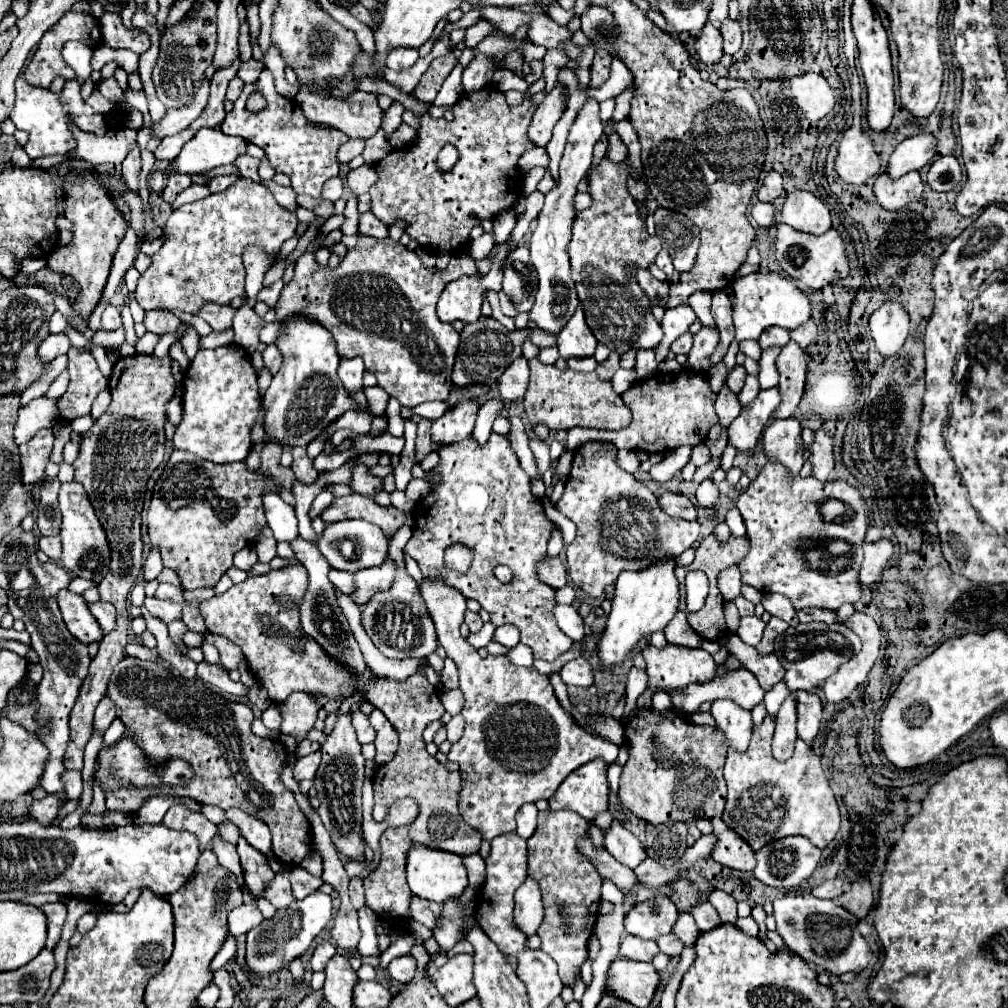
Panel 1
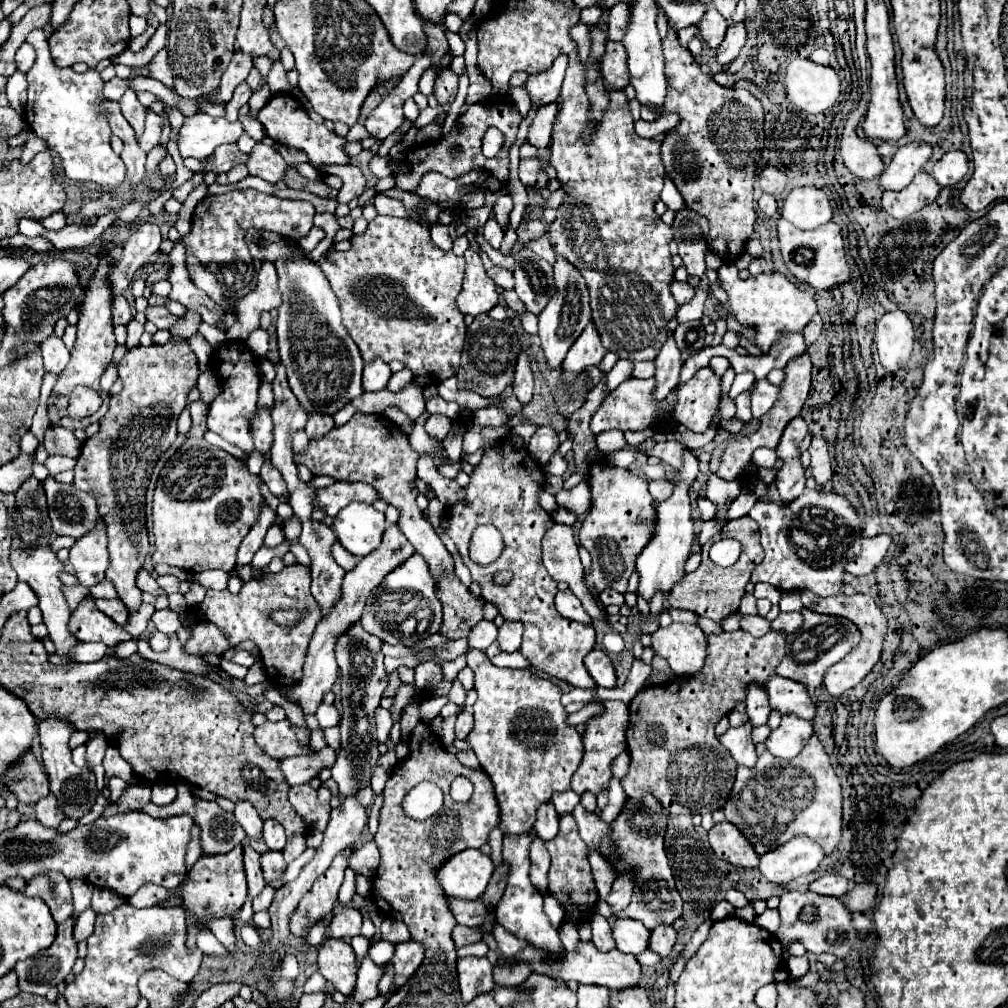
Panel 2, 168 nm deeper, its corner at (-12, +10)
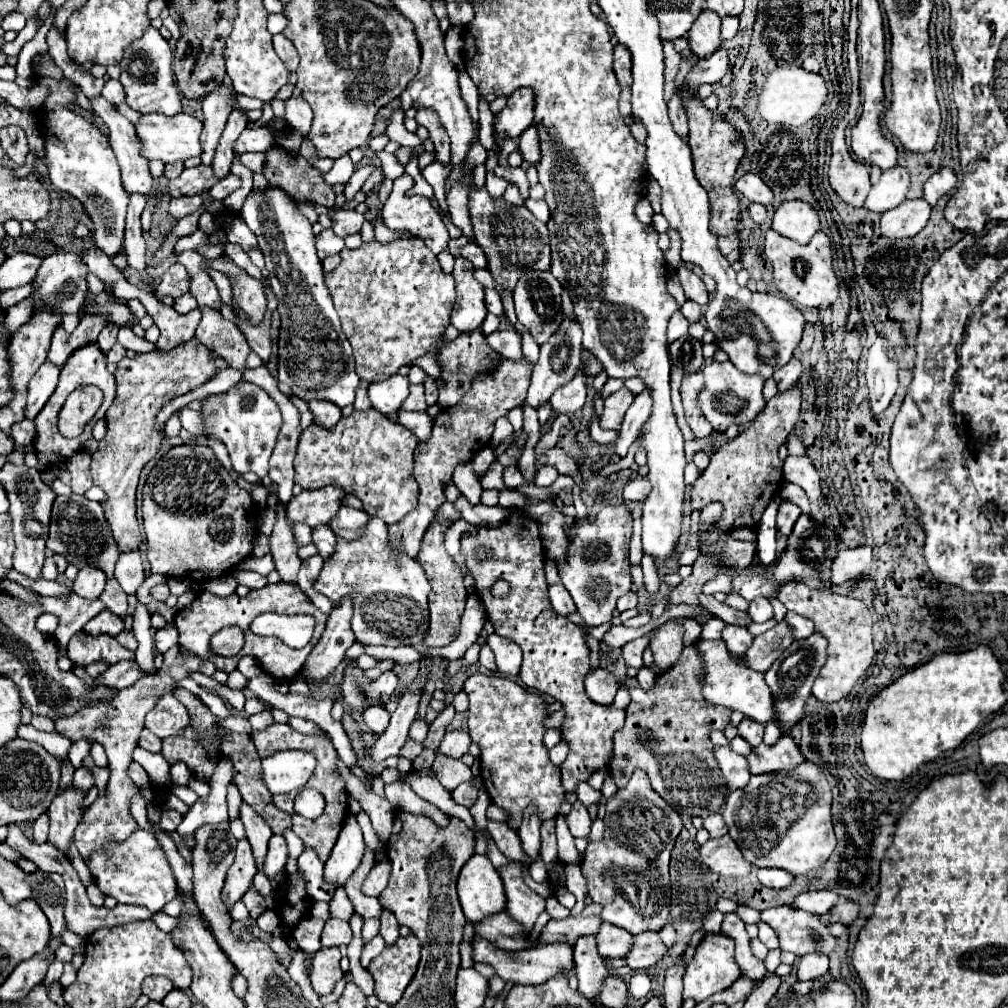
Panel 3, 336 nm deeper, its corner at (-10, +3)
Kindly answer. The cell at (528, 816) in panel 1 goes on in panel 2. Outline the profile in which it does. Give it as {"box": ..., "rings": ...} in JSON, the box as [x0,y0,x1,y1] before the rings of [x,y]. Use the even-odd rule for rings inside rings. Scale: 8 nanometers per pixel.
{"box":[534,804,558,842],"rings":[[[552,804],[540,806],[534,828],[538,830],[538,834],[540,834],[540,838],[542,838],[544,842],[552,840],[552,838],[558,834],[558,814],[556,814],[556,810],[554,810]]]}

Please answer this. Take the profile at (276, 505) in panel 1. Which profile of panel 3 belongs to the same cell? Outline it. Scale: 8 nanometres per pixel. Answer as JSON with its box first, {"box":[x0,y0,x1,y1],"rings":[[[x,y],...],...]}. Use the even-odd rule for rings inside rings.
{"box":[202,383,282,479],"rings":[[[244,383],[238,387],[232,387],[228,393],[222,395],[212,395],[206,397],[202,415],[208,417],[206,425],[208,425],[208,435],[218,437],[224,443],[232,443],[232,431],[234,431],[234,443],[238,445],[226,445],[230,459],[232,459],[232,467],[236,469],[236,473],[256,473],[260,479],[264,479],[268,475],[268,459],[272,455],[280,425],[282,425],[282,415],[278,405],[268,397],[268,393],[252,383]]]}

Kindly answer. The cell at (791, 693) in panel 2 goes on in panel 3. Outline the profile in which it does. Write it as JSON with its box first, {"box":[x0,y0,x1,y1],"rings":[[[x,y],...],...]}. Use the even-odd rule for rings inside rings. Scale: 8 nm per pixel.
{"box":[696,639,774,723],"rings":[[[698,639],[696,647],[698,647],[700,655],[704,657],[704,669],[706,669],[706,673],[704,673],[704,699],[706,701],[736,709],[758,723],[774,721],[774,697],[770,697],[770,687],[764,681],[764,673],[736,665],[732,661],[726,645],[722,645],[722,639],[720,641]]]}

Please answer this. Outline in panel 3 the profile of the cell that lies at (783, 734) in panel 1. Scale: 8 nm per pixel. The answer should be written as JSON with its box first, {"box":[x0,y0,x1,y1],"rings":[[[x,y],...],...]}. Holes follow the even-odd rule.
{"box":[748,733,804,773],"rings":[[[782,733],[774,745],[758,745],[748,755],[750,771],[758,773],[772,773],[772,771],[792,771],[796,765],[804,761],[800,747],[796,745],[790,733]]]}

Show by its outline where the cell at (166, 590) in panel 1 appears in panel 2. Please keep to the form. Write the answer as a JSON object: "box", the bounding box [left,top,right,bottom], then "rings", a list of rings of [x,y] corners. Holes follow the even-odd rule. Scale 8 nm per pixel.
{"box":[156,576,178,594],"rings":[[[158,576],[156,582],[158,582],[158,586],[160,586],[166,594],[178,592],[178,580],[176,580],[174,576]]]}

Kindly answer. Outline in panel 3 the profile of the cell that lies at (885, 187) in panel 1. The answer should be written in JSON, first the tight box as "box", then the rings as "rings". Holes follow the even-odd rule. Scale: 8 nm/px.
{"box":[880,199,932,239],"rings":[[[906,199],[902,205],[882,213],[880,229],[888,239],[902,239],[916,235],[930,217],[932,207],[924,199]]]}

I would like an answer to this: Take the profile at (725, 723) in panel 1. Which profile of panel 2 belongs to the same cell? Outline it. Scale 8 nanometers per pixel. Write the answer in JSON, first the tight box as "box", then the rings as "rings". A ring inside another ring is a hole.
{"box":[720,722,756,768],"rings":[[[744,722],[744,726],[730,728],[724,736],[720,736],[722,746],[728,748],[728,752],[736,760],[736,764],[746,766],[746,768],[756,766],[756,750],[754,750],[754,742],[750,740],[750,730],[752,730],[752,726],[748,726]]]}

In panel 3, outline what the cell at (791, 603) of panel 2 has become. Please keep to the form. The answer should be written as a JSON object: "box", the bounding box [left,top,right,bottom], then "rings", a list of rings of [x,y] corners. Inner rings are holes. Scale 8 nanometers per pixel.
{"box":[786,611,814,639],"rings":[[[788,611],[788,613],[786,613],[786,621],[794,627],[794,635],[796,635],[798,639],[810,637],[810,635],[814,633],[814,625],[812,625],[812,621],[800,617],[800,615],[794,613],[794,611]]]}

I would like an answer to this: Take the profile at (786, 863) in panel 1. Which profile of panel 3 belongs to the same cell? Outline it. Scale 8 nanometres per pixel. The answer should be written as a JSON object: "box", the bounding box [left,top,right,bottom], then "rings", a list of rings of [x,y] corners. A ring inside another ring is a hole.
{"box":[758,869,794,889],"rings":[[[758,869],[758,881],[764,887],[784,889],[794,881],[794,877],[790,877],[790,873],[782,871],[782,869]]]}

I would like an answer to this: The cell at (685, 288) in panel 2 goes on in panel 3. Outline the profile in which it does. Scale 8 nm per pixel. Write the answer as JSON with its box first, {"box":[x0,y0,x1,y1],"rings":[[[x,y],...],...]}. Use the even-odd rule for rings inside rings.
{"box":[680,301,702,321],"rings":[[[686,301],[682,307],[680,307],[680,311],[682,311],[682,315],[688,319],[688,321],[698,321],[700,319],[700,315],[702,315],[702,307],[698,305],[698,303],[694,303],[694,301]]]}

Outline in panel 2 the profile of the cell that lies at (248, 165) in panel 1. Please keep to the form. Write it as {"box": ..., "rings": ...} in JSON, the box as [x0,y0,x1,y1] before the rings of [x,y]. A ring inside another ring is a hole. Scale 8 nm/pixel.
{"box":[200,144,246,174],"rings":[[[236,144],[218,146],[218,148],[212,152],[210,158],[200,160],[200,164],[202,164],[202,174],[208,174],[208,172],[212,172],[212,174],[222,174],[222,172],[228,172],[230,168],[238,166],[238,164],[244,162],[244,160],[246,160],[246,154],[242,154]]]}

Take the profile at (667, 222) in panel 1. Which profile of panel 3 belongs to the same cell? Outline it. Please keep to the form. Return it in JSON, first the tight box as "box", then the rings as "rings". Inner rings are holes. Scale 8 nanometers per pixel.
{"box":[676,263,708,305],"rings":[[[680,263],[680,267],[678,267],[676,273],[678,273],[678,277],[680,277],[680,283],[682,283],[682,287],[684,287],[686,297],[692,299],[692,301],[696,301],[698,305],[706,305],[706,303],[708,303],[708,291],[706,291],[706,285],[704,285],[704,281],[700,279],[700,275],[696,275],[694,271],[686,269],[684,263]]]}

